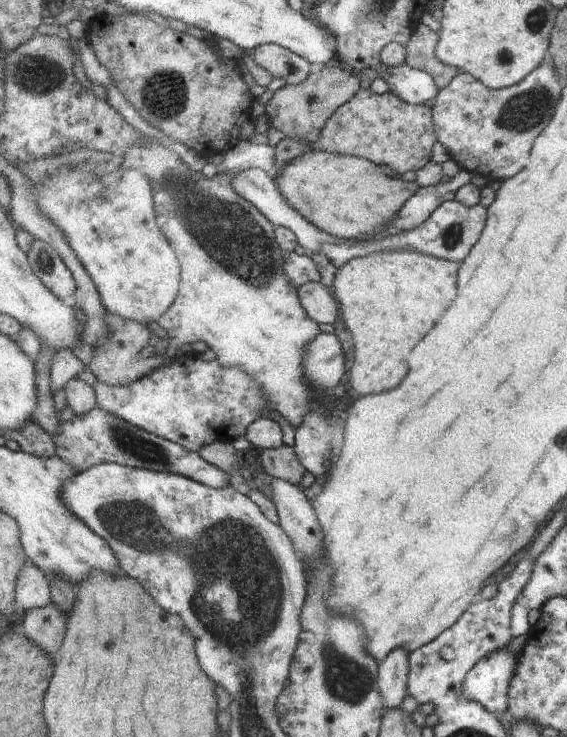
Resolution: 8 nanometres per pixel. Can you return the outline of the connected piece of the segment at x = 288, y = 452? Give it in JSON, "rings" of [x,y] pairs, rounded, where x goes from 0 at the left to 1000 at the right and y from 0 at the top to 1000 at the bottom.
{"rings":[[[508,604],[487,609],[462,609],[460,628],[474,646],[504,651],[526,661],[534,643],[541,640],[520,608]]]}

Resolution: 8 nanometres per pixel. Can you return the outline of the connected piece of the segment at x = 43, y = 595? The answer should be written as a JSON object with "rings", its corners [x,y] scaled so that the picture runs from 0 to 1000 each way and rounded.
{"rings":[[[51,763],[51,768],[41,768],[41,784],[34,784],[26,809],[44,829],[83,822],[92,817],[86,783],[65,765]]]}

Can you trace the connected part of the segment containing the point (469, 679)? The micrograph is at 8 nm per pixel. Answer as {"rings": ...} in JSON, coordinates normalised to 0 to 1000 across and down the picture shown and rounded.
{"rings":[[[891,879],[891,882],[878,882],[859,893],[852,893],[845,901],[838,901],[838,906],[829,909],[822,917],[822,925],[817,928],[817,944],[824,950],[834,950],[857,959],[877,974],[887,974],[896,965],[901,923],[912,909],[910,890],[915,887],[917,885],[905,887],[898,879]]]}

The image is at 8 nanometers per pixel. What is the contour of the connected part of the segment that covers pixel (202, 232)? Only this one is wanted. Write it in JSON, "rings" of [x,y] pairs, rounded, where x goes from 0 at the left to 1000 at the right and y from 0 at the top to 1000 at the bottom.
{"rings":[[[252,182],[252,193],[231,198],[213,208],[220,231],[245,231],[263,239],[273,258],[273,285],[279,305],[302,323],[319,357],[319,387],[305,415],[284,431],[279,440],[295,453],[298,487],[314,483],[316,472],[340,464],[360,464],[381,479],[393,499],[429,499],[446,518],[464,529],[471,548],[490,559],[520,583],[538,573],[538,562],[552,548],[563,548],[566,556],[587,559],[594,554],[594,531],[556,532],[545,524],[534,502],[534,486],[541,469],[566,453],[566,442],[540,425],[527,407],[526,389],[517,388],[499,366],[511,342],[492,334],[485,320],[487,305],[457,282],[422,266],[407,252],[409,237],[429,231],[404,229],[397,236],[379,236],[363,243],[321,217],[312,205],[296,201],[282,190]]]}

